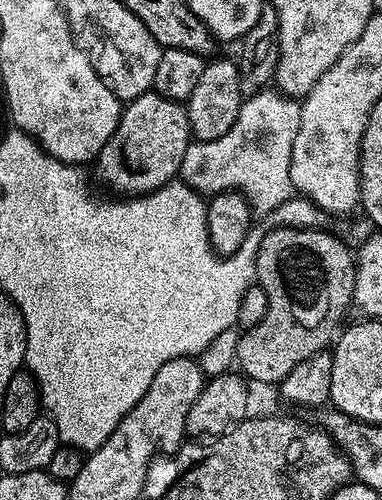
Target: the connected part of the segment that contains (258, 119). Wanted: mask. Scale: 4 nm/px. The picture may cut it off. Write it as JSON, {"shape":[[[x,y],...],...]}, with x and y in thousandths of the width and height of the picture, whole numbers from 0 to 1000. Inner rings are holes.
{"shape":[[[694,178],[647,192],[623,218],[623,242],[571,282],[516,278],[476,314],[469,356],[537,394],[584,382],[628,382],[662,424],[709,432],[728,410],[767,396],[759,314],[770,274],[780,274],[785,206],[730,178]]]}

